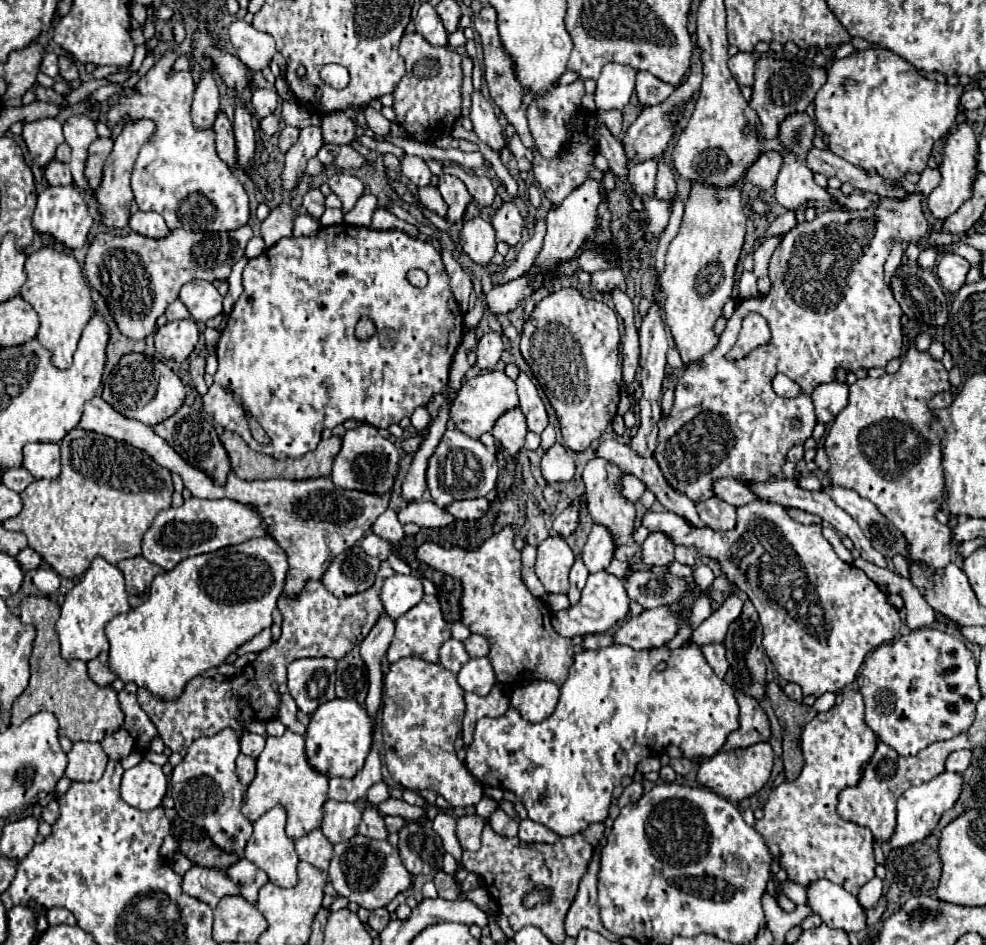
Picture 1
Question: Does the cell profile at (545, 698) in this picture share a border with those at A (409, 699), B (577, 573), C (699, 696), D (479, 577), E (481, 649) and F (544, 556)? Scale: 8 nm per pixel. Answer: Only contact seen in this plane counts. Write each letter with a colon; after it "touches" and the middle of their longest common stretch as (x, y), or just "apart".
A: apart
B: apart
C: touches (544, 719)
D: touches (536, 679)
E: apart
F: apart

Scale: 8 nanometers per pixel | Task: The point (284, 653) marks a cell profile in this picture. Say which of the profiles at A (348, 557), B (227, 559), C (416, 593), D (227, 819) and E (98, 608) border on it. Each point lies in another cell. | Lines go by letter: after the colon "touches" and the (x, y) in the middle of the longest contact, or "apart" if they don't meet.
A: touches (355, 592)
B: touches (169, 699)
C: touches (380, 591)
D: touches (212, 735)
E: apart

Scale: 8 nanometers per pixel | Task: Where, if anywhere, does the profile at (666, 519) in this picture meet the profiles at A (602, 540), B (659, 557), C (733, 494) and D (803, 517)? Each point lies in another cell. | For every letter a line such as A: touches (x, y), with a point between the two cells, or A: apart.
A: apart
B: touches (666, 536)
C: touches (748, 503)
D: touches (801, 522)

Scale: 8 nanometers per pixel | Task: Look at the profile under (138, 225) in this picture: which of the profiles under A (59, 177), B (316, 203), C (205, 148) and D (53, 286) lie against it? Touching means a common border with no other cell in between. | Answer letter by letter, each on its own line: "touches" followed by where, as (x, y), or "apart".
A: apart
B: apart
C: touches (158, 214)
D: apart

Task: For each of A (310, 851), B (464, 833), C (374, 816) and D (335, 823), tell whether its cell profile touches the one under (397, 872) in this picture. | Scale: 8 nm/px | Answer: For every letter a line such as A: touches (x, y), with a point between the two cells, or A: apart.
A: touches (331, 858)
B: apart
C: touches (371, 837)
D: touches (346, 840)

